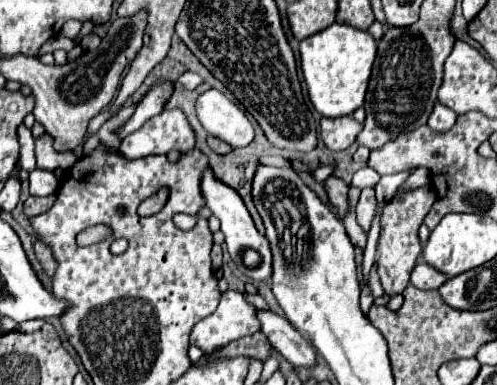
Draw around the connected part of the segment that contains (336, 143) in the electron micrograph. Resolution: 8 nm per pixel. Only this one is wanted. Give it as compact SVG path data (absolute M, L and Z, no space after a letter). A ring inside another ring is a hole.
M352 117L340 119L322 119L320 121L320 139L330 151L344 151L348 149L356 135L362 131L362 125Z

